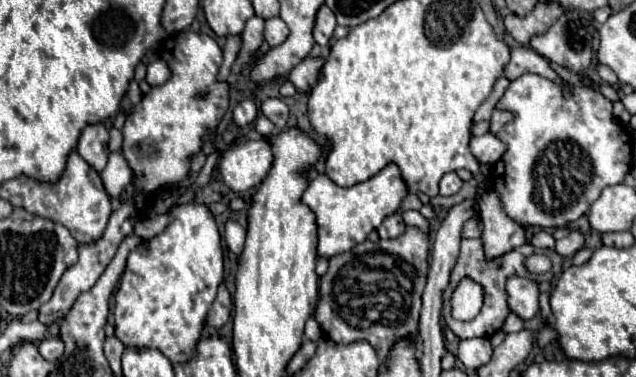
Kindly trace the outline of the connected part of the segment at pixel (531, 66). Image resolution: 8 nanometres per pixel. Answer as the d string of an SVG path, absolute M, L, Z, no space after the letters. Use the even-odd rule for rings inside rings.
M530 47L512 49L512 63L508 63L508 67L506 67L506 77L512 81L524 73L538 73L538 75L554 79L554 81L560 79L556 75L556 71L548 65L548 61L542 55L538 55L536 51L532 51Z

